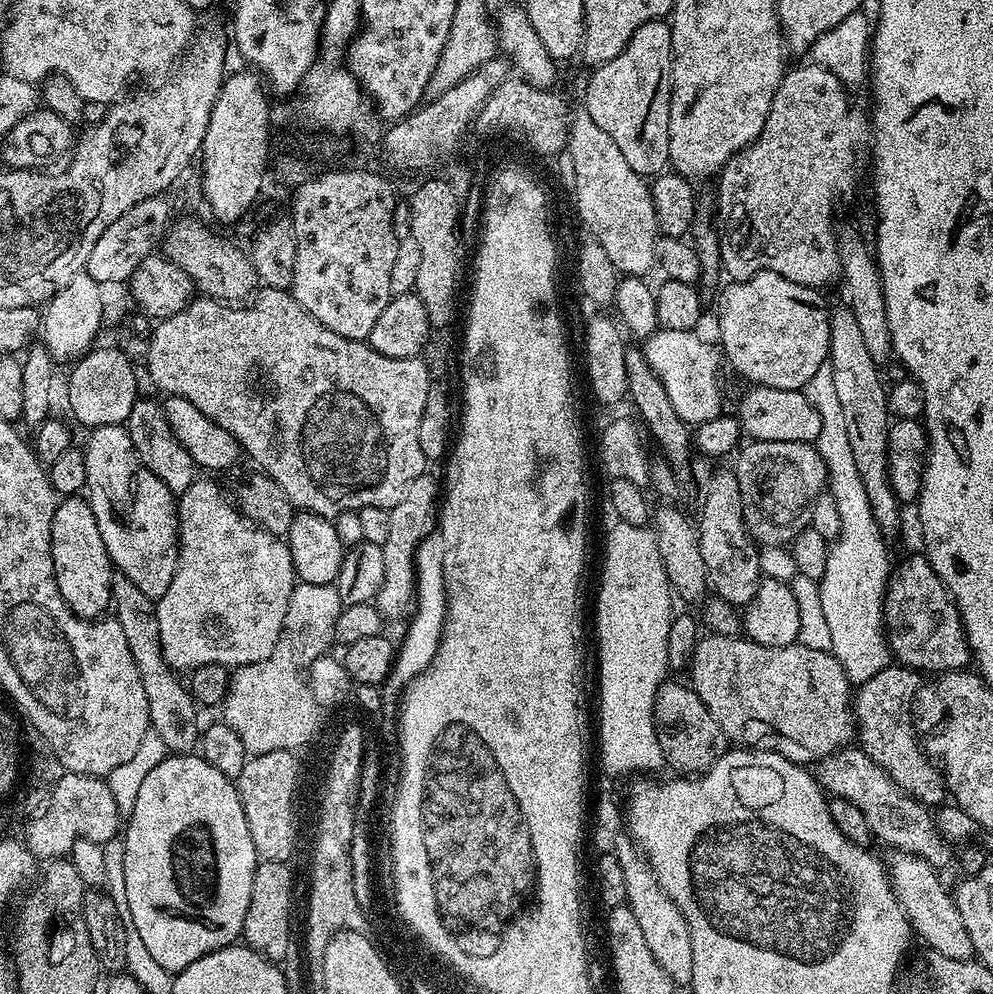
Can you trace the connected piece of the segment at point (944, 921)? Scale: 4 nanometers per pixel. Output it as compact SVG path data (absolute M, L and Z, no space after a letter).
M893 851L892 857L887 857L886 864L888 869L888 878L892 881L892 889L906 914L906 918L912 924L912 931L917 937L920 936L929 945L931 951L942 954L946 958L958 958L959 960L973 959L974 953L970 934L966 934L966 926L962 922L962 914L958 910L955 899L944 889L944 884L940 881L941 873L933 868L928 861L921 856L912 856L909 852Z

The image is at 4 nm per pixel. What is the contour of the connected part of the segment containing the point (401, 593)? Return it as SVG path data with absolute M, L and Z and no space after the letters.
M425 474L414 478L406 494L402 494L397 504L388 509L389 529L384 544L380 545L382 559L386 561L386 574L374 599L374 605L385 621L407 622L414 614L416 609L415 554L422 540L431 532L437 531L438 501L441 496L442 488L436 485L435 478L431 474Z

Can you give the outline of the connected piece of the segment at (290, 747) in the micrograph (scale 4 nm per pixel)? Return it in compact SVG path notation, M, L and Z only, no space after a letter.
M297 583L291 594L283 620L282 634L278 646L274 648L276 660L263 660L235 669L228 681L228 693L222 705L223 723L228 724L242 738L242 746L253 756L261 756L274 750L297 751L306 745L318 732L324 716L322 709L314 700L307 683L307 671L312 662L325 655L330 644L336 640L338 618L344 605L335 585L320 583Z

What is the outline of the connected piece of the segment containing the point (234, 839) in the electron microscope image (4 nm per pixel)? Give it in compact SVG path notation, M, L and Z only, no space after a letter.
M170 754L142 781L122 839L126 902L130 902L134 930L167 972L178 973L190 962L241 939L258 857L233 777L214 770L199 754Z

